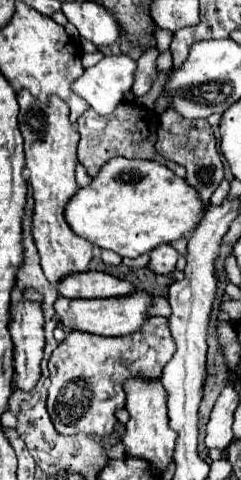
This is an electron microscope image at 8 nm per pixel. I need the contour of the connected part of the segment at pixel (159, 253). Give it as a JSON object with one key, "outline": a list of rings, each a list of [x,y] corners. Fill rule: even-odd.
{"outline":[[[162,244],[150,252],[148,268],[158,274],[168,274],[176,268],[176,260],[178,260],[178,250],[172,248],[170,244]]]}

